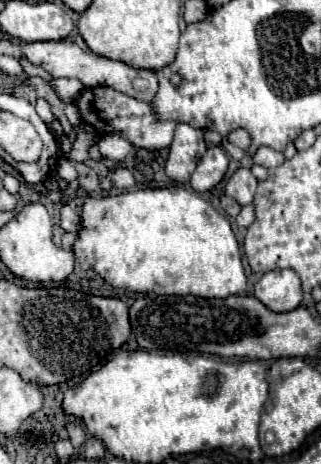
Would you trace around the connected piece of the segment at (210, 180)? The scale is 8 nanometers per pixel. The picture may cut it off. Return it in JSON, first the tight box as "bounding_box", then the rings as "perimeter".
{"bounding_box":[190,145,228,191],"perimeter":[[[218,145],[218,147],[210,147],[202,161],[198,161],[196,171],[190,177],[190,185],[194,191],[210,191],[212,187],[216,187],[222,179],[224,173],[228,169],[228,155],[226,151]]]}

